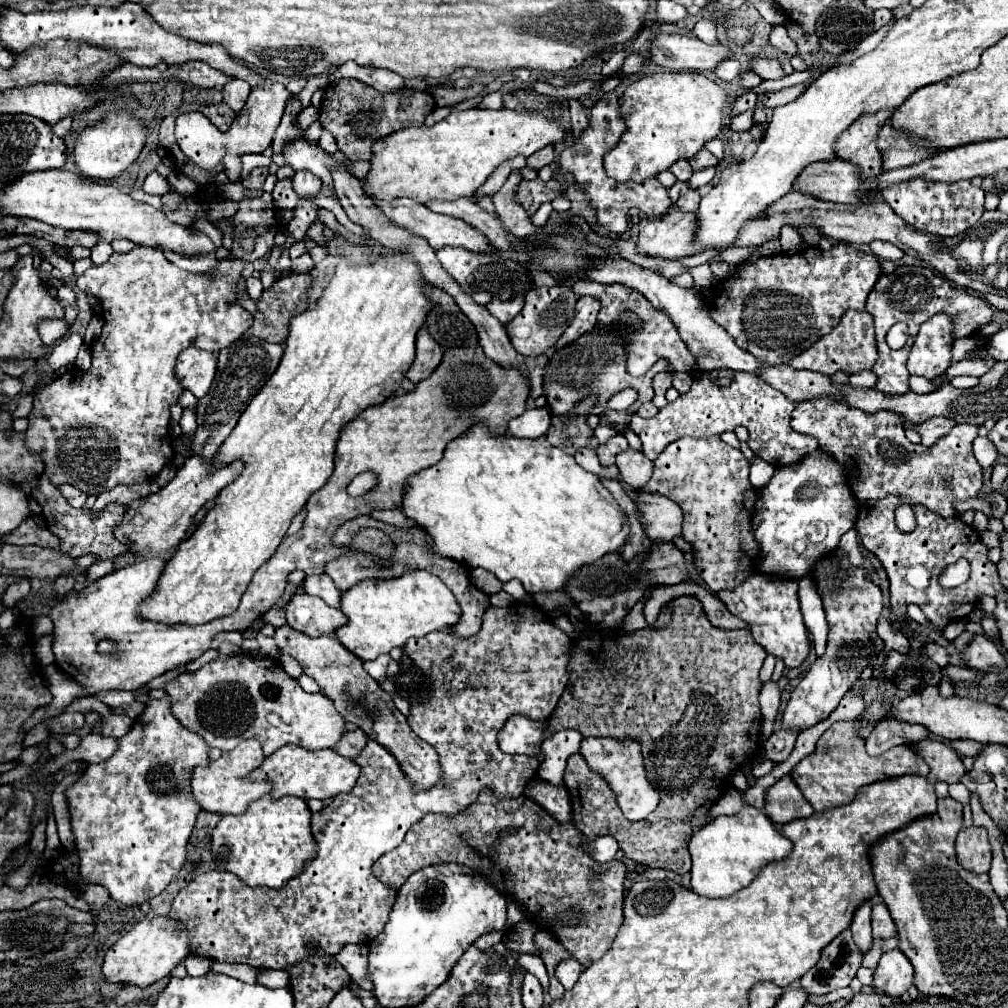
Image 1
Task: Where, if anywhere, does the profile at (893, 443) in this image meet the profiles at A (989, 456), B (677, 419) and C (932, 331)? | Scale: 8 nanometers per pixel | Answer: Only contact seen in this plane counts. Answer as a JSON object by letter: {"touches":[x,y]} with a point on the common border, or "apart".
{"A":{"touches":[974,453]},"B":{"touches":[801,432]},"C":"apart"}

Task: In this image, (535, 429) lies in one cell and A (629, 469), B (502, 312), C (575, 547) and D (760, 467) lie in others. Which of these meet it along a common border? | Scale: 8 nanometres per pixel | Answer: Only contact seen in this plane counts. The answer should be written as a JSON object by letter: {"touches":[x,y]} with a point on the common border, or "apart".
{"A":"apart","B":"apart","C":{"touches":[524,438]},"D":"apart"}

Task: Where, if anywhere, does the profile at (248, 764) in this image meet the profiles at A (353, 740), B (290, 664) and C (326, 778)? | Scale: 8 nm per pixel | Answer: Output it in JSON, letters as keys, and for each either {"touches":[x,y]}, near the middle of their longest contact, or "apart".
{"A":"apart","B":"apart","C":{"touches":[259,780]}}

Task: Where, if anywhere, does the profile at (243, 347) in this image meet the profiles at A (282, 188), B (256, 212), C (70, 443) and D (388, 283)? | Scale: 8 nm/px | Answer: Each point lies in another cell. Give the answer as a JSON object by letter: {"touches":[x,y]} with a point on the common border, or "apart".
{"A":"apart","B":"apart","C":{"touches":[230,344]},"D":{"touches":[249,401]}}

